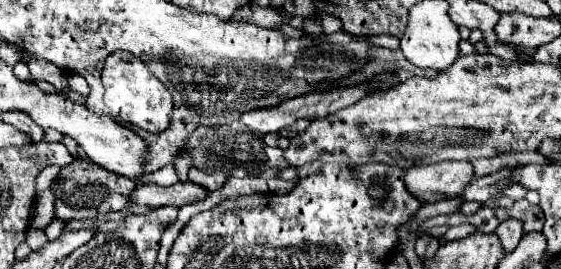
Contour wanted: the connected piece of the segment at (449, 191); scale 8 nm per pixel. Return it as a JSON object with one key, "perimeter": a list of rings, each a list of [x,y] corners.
{"perimeter":[[[457,160],[431,166],[411,166],[405,172],[407,190],[423,204],[457,196],[471,180],[471,164]]]}

